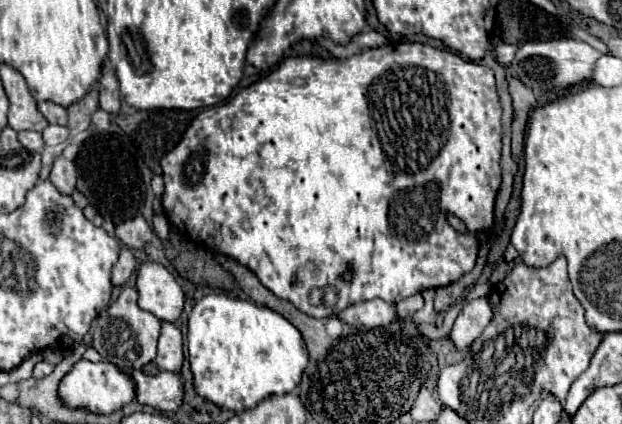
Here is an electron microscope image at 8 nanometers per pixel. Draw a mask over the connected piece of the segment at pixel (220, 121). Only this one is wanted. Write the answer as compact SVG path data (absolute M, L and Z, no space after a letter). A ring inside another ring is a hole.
M404 42L404 44L390 44L390 46L382 46L382 48L372 48L372 50L366 50L362 54L356 54L356 56L350 56L350 58L344 58L344 60L320 60L316 56L296 56L296 58L286 58L282 60L282 66L278 66L274 72L270 72L266 78L250 84L248 88L240 90L236 96L232 96L228 102L220 104L220 106L212 106L212 108L206 108L202 110L192 122L190 126L186 128L186 132L182 134L182 140L174 146L172 152L164 154L162 160L160 160L160 166L164 170L164 184L166 184L166 190L162 194L162 208L164 208L164 214L166 218L180 230L180 234L184 238L192 238L194 242L200 242L204 244L206 248L218 252L218 254L224 254L236 262L240 262L242 266L248 266L258 278L260 282L270 290L274 292L276 296L292 302L300 312L308 314L308 316L314 316L314 318L328 318L332 314L338 314L340 310L344 310L346 306L350 304L356 304L356 302L364 302L364 300L372 300L372 298L382 298L384 302L400 302L408 296L414 296L414 294L420 294L428 288L442 288L442 286L450 286L452 282L458 282L466 272L470 272L476 264L476 256L478 256L478 240L472 232L478 232L478 230L488 230L494 222L494 200L496 200L496 192L500 188L500 150L502 150L502 128L500 128L500 116L502 116L502 108L500 108L500 100L498 100L498 94L496 94L496 84L494 84L494 72L486 66L480 66L480 64L472 64L472 62L466 62L464 58L460 58L458 54L450 52L450 50L438 50L438 48L432 48L428 44L410 44L410 42ZM446 212L452 212L456 214L458 218L462 218L466 222L466 226L470 228L470 234L458 234L446 220ZM346 268L352 268L354 270L354 278L352 282L344 282L340 280L340 274L346 270ZM298 276L298 284L292 284L292 278ZM314 286L332 286L336 288L338 292L338 300L334 306L310 306L308 304L308 292L314 288Z

